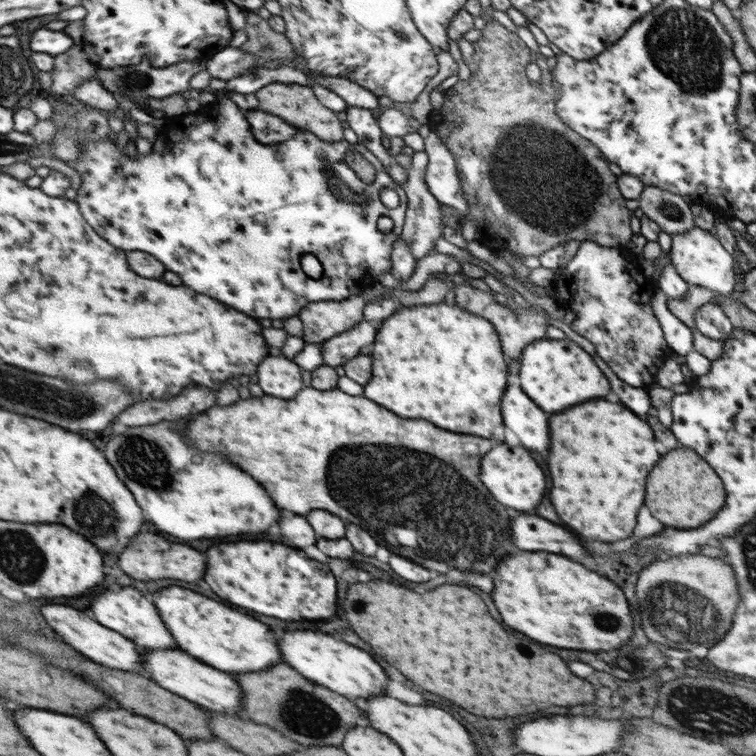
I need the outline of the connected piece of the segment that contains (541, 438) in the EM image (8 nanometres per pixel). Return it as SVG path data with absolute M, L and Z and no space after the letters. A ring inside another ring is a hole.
M509 384L509 394L505 394L505 426L509 426L521 446L539 452L547 450L547 416L521 390L521 386Z

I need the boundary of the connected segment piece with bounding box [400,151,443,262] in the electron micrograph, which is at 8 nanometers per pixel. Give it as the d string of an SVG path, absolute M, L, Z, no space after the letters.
M414 152L411 156L411 163L407 169L407 179L403 184L404 193L408 194L408 212L405 213L404 232L400 235L416 262L425 256L430 250L435 251L434 241L441 237L441 213L438 200L427 191L427 185L423 181L423 170L428 162L425 152Z

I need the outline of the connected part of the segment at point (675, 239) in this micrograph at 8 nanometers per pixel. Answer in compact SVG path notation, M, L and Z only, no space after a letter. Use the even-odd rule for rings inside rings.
M699 227L683 233L670 234L671 247L667 251L671 264L689 286L705 288L717 294L731 294L736 285L735 262L731 262L731 257L723 247L721 242L717 242L709 232Z

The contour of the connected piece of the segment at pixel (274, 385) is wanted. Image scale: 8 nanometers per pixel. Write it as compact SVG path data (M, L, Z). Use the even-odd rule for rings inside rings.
M269 356L261 362L261 370L257 370L259 388L275 398L293 398L301 388L299 366L281 356Z

